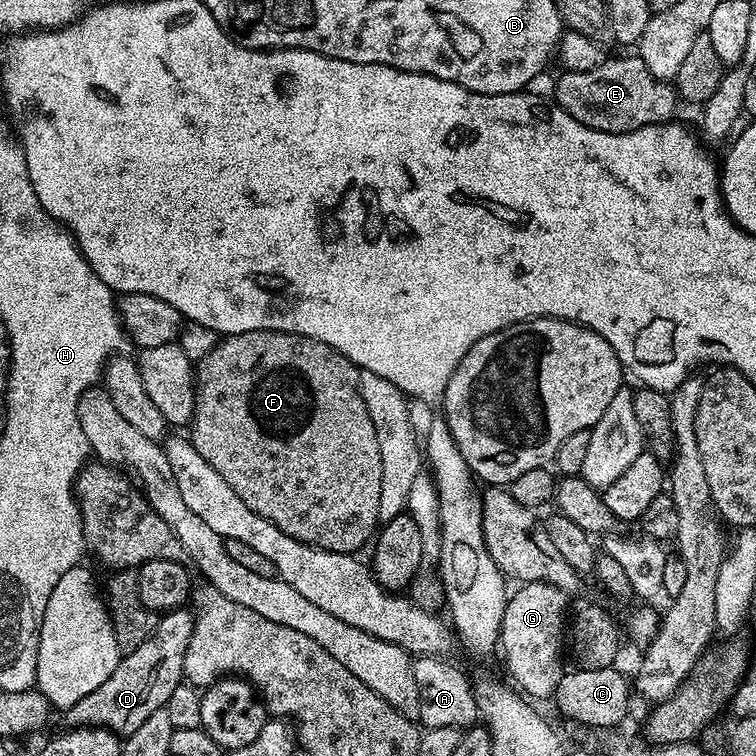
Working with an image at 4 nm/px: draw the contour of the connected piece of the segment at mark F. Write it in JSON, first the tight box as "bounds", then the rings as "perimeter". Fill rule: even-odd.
{"bounds":[190,330,386,553],"perimeter":[[[254,330],[233,336],[224,336],[219,344],[206,354],[206,358],[198,361],[194,368],[196,374],[196,409],[190,425],[190,439],[193,446],[226,478],[230,490],[254,510],[262,518],[274,522],[278,530],[290,534],[290,538],[298,538],[298,542],[306,542],[315,548],[331,552],[359,553],[364,543],[373,539],[378,525],[381,523],[380,499],[386,496],[382,486],[382,454],[378,451],[378,434],[374,434],[374,422],[370,422],[370,410],[366,410],[366,402],[362,402],[360,393],[361,369],[352,364],[341,352],[326,346],[326,342],[318,342],[309,336],[299,336],[293,332],[271,332],[270,330]]]}

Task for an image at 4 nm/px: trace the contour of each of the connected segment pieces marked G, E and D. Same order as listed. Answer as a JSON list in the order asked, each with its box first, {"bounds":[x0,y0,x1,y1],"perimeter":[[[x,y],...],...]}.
[{"bounds":[499,583,569,697],"perimeter":[[[521,583],[520,588],[511,593],[508,597],[508,605],[505,608],[505,616],[502,618],[499,630],[499,651],[504,651],[504,664],[512,675],[512,680],[517,689],[525,697],[534,696],[555,697],[556,687],[562,675],[560,668],[560,643],[566,640],[566,616],[564,611],[568,608],[569,597],[560,592],[557,588],[551,588],[549,584],[525,584]]]},{"bounds":[555,55,678,132],"perimeter":[[[639,55],[620,56],[617,60],[605,59],[594,70],[582,70],[581,72],[569,72],[567,70],[559,73],[561,76],[556,80],[555,103],[560,105],[570,118],[582,122],[582,126],[590,126],[594,130],[603,132],[629,132],[638,130],[647,124],[667,124],[673,119],[678,105],[678,93],[667,80],[659,80],[650,74],[646,62],[642,62]]]},{"bounds":[63,607,194,738],"perimeter":[[[187,607],[177,608],[174,612],[165,612],[159,617],[152,636],[138,646],[138,650],[123,653],[110,678],[94,690],[94,694],[86,694],[82,702],[70,706],[63,713],[68,728],[108,728],[117,736],[126,738],[150,718],[150,714],[158,707],[161,699],[160,688],[156,685],[156,671],[164,664],[165,697],[174,694],[174,686],[178,678],[184,676],[186,652],[190,646],[190,638],[194,630],[194,616]]]}]

